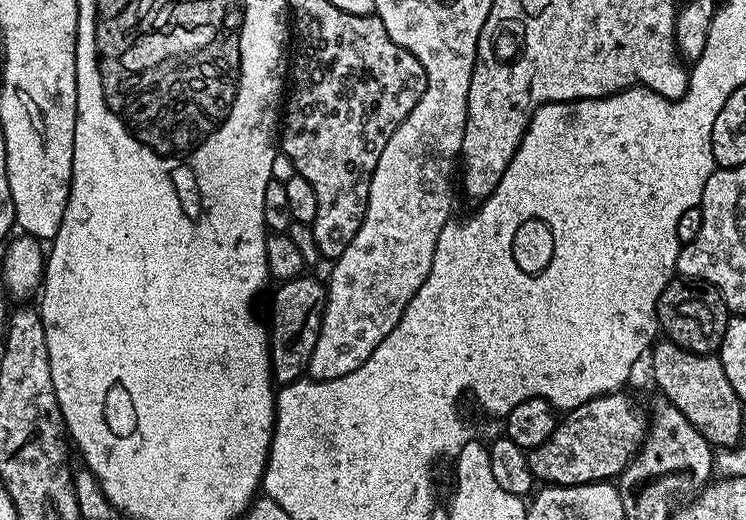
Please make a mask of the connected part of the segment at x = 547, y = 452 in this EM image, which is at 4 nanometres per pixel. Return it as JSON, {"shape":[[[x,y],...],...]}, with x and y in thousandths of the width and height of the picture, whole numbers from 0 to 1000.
{"shape":[[[836,750],[823,752],[815,760],[795,765],[780,781],[765,787],[761,800],[747,813],[743,835],[727,850],[727,858],[708,869],[708,894],[714,917],[731,933],[737,931],[803,931],[819,925],[851,885],[866,837],[866,800],[853,787],[853,777]]]}

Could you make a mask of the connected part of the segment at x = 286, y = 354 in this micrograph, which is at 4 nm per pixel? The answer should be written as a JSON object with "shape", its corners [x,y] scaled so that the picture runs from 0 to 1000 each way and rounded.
{"shape":[[[414,527],[395,538],[382,538],[365,569],[365,615],[359,623],[359,679],[365,690],[365,727],[371,740],[394,738],[409,721],[413,692],[429,642],[429,615],[434,608],[437,554]]]}

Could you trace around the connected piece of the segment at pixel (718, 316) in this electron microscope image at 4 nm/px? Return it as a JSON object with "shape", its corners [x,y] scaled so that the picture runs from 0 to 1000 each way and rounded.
{"shape":[[[903,535],[893,550],[893,558],[887,558],[887,573],[879,594],[889,644],[906,663],[928,679],[956,683],[964,675],[979,602],[968,565],[956,546]]]}

